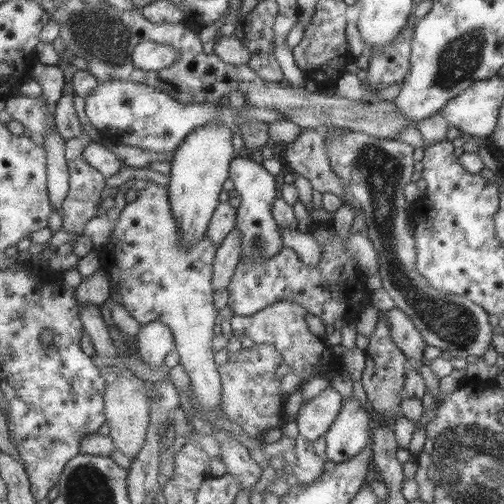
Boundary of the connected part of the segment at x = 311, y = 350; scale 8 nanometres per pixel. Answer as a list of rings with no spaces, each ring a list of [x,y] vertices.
[[[283,298],[251,316],[228,316],[232,333],[239,338],[249,337],[254,344],[271,346],[280,355],[281,364],[287,365],[291,369],[291,374],[299,377],[295,389],[301,389],[315,377],[330,382],[332,375],[341,368],[341,362],[334,358],[333,352],[323,340],[310,334],[304,320],[305,313],[307,312],[300,305],[285,301]]]

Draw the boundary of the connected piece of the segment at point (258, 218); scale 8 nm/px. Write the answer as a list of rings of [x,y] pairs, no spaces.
[[[244,153],[230,160],[228,178],[231,178],[234,189],[240,196],[234,224],[234,228],[237,228],[239,234],[241,234],[241,241],[239,241],[239,244],[241,244],[240,258],[249,260],[251,264],[267,262],[283,246],[281,231],[279,231],[280,226],[271,217],[271,202],[277,198],[275,178],[261,164],[254,162]]]

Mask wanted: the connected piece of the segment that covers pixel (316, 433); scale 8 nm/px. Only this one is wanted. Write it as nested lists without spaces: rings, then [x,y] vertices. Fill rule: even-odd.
[[[327,386],[315,397],[301,404],[295,420],[298,436],[311,444],[324,437],[341,408],[342,400],[333,388]]]

